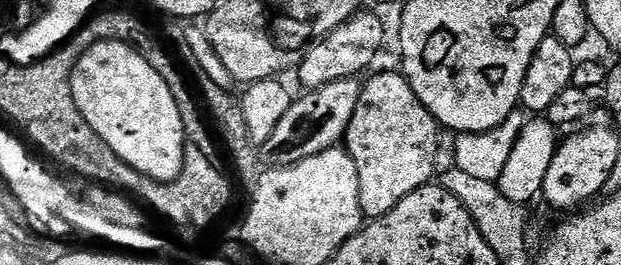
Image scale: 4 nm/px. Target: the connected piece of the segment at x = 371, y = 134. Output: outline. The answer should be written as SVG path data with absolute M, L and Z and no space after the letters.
M403 73L376 74L368 83L365 81L362 87L357 110L347 131L346 149L358 168L360 203L364 217L371 220L389 214L402 200L406 200L406 196L410 196L410 192L433 181L432 173L436 170L436 153L440 150L442 130L436 117L425 108L422 100L418 100L414 88L410 88Z

